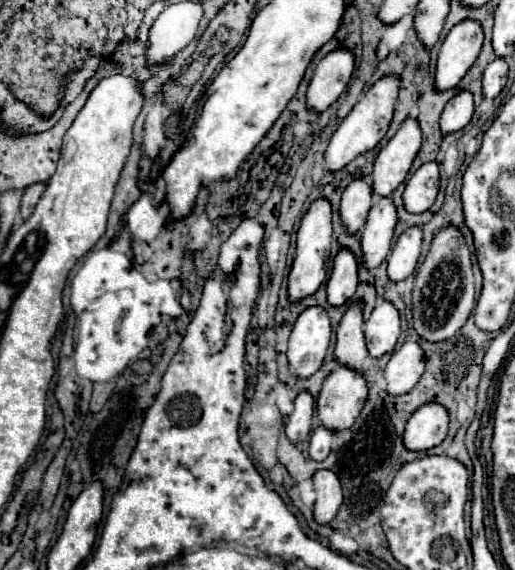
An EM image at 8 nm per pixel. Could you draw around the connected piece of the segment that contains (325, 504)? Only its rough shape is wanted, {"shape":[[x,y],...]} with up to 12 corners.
{"shape":[[316,470],[316,522],[328,524],[344,498],[338,474]]}

